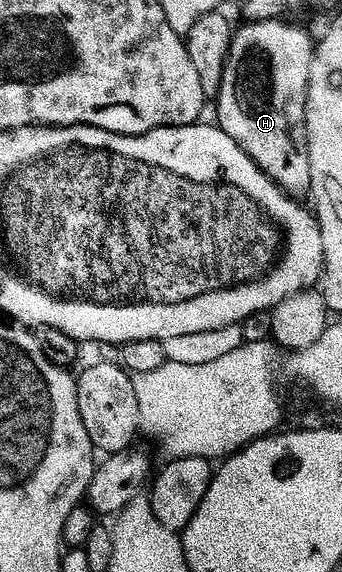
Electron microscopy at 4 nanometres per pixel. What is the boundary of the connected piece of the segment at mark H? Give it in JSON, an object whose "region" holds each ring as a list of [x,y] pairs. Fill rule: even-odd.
{"region":[[[272,19],[271,21],[263,21],[262,23],[246,22],[245,27],[238,26],[233,36],[233,44],[229,50],[229,61],[222,74],[219,84],[221,92],[217,95],[217,119],[216,126],[220,127],[223,133],[227,133],[227,137],[231,137],[231,141],[235,141],[235,145],[239,145],[239,149],[243,149],[247,153],[247,157],[251,157],[251,161],[255,161],[255,165],[259,169],[263,169],[263,173],[267,173],[267,177],[271,177],[271,181],[275,181],[275,185],[279,185],[292,199],[304,200],[311,192],[311,157],[309,156],[309,139],[305,135],[305,114],[307,113],[307,105],[309,104],[309,82],[311,81],[311,65],[313,64],[313,52],[315,50],[315,39],[310,32],[303,26],[292,27],[289,21],[280,19]]]}

